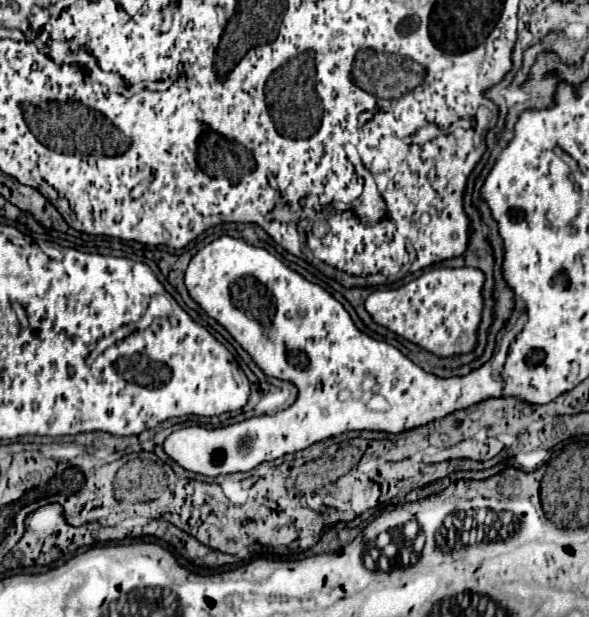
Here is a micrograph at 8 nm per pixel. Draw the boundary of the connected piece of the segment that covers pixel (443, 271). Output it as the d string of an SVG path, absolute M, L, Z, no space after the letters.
M434 268L424 272L420 278L408 282L402 288L396 290L374 290L366 298L366 312L372 316L372 320L394 334L410 340L412 344L442 356L450 358L452 354L464 354L472 352L478 346L478 326L482 320L482 310L484 310L484 298L482 298L482 288L484 288L486 276L478 268Z

